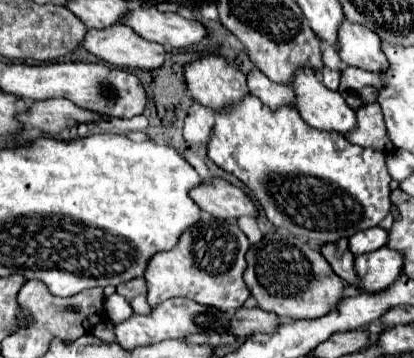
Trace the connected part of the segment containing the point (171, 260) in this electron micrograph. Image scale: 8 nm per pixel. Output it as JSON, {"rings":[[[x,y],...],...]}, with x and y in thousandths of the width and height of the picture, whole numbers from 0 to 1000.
{"rings":[[[490,598],[486,620],[457,637],[437,676],[403,704],[379,704],[350,754],[355,782],[355,844],[365,860],[379,849],[437,827],[495,855],[524,855],[539,872],[572,866],[601,832],[601,810],[587,788],[587,760],[597,749],[592,709],[601,698],[597,659],[577,642],[572,620],[519,615]]]}

